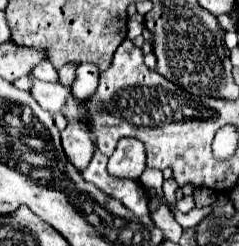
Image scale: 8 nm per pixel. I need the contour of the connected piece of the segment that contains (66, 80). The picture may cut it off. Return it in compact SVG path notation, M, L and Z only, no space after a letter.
M75 63L66 64L61 69L58 70L59 82L66 86L71 87L75 79L75 71L78 65Z

